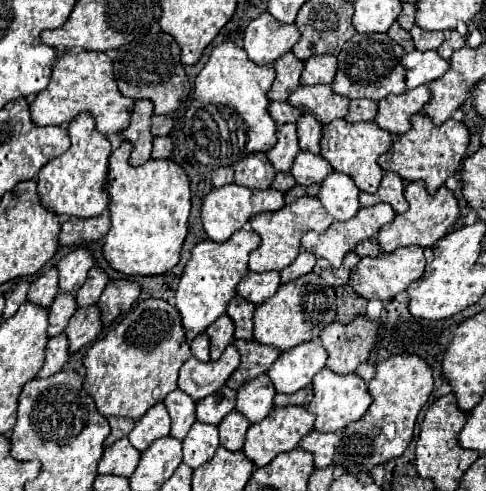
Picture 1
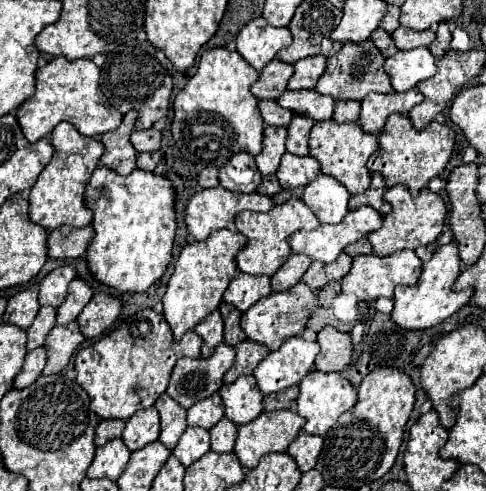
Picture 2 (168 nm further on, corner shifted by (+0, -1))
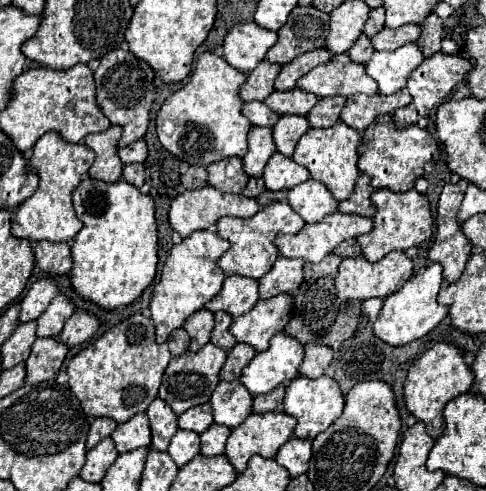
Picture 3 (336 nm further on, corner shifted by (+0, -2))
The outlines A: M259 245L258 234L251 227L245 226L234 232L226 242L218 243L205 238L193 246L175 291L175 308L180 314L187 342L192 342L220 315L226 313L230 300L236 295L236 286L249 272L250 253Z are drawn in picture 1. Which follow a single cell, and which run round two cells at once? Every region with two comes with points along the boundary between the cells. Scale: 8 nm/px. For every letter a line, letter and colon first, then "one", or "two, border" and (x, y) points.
A: one

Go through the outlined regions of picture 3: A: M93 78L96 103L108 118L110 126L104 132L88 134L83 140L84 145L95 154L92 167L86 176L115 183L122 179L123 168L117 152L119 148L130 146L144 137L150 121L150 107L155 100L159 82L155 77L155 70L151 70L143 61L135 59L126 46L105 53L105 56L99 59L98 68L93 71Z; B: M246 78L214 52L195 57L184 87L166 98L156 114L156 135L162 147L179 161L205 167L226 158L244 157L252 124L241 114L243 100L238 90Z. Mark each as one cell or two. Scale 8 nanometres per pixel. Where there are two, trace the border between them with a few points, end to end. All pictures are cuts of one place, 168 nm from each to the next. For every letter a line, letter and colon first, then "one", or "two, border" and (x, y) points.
A: two, border (110, 125), (118, 125), (121, 128), (116, 144), (119, 147)
B: one

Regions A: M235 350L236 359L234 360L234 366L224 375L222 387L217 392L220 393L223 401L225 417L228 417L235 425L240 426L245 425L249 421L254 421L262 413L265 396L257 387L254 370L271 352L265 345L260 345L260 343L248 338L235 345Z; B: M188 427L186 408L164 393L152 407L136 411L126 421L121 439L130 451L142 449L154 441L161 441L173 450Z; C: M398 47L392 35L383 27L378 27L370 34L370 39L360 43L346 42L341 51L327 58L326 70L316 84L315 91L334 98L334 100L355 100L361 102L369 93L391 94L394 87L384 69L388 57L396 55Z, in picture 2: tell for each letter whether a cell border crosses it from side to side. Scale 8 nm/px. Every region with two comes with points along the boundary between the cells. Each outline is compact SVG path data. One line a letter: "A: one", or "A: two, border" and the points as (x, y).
A: two, border (253, 374), (242, 375), (230, 383), (223, 384)
B: two, border (152, 406), (157, 410), (159, 417), (157, 440)
C: two, border (369, 39), (377, 48), (387, 57)

